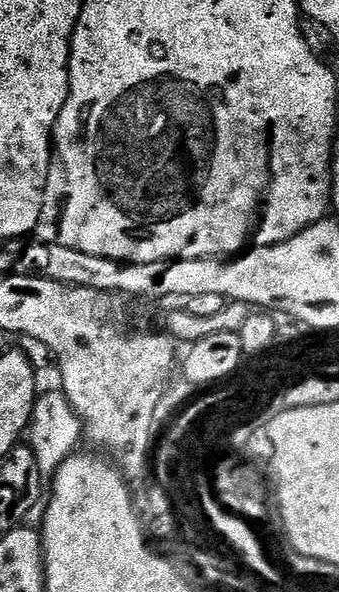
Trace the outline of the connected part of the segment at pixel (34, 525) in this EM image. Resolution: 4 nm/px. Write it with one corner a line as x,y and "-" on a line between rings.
54,390
50,392
43,391
39,395
37,401
34,402
33,416
30,418
28,445
36,456
37,467
40,468
41,492
36,503
28,508
28,512
20,520
21,525
28,530
38,530
41,527
50,503
55,472
77,451
75,448
80,440
83,441
85,435
82,420
71,408
66,395
60,390

